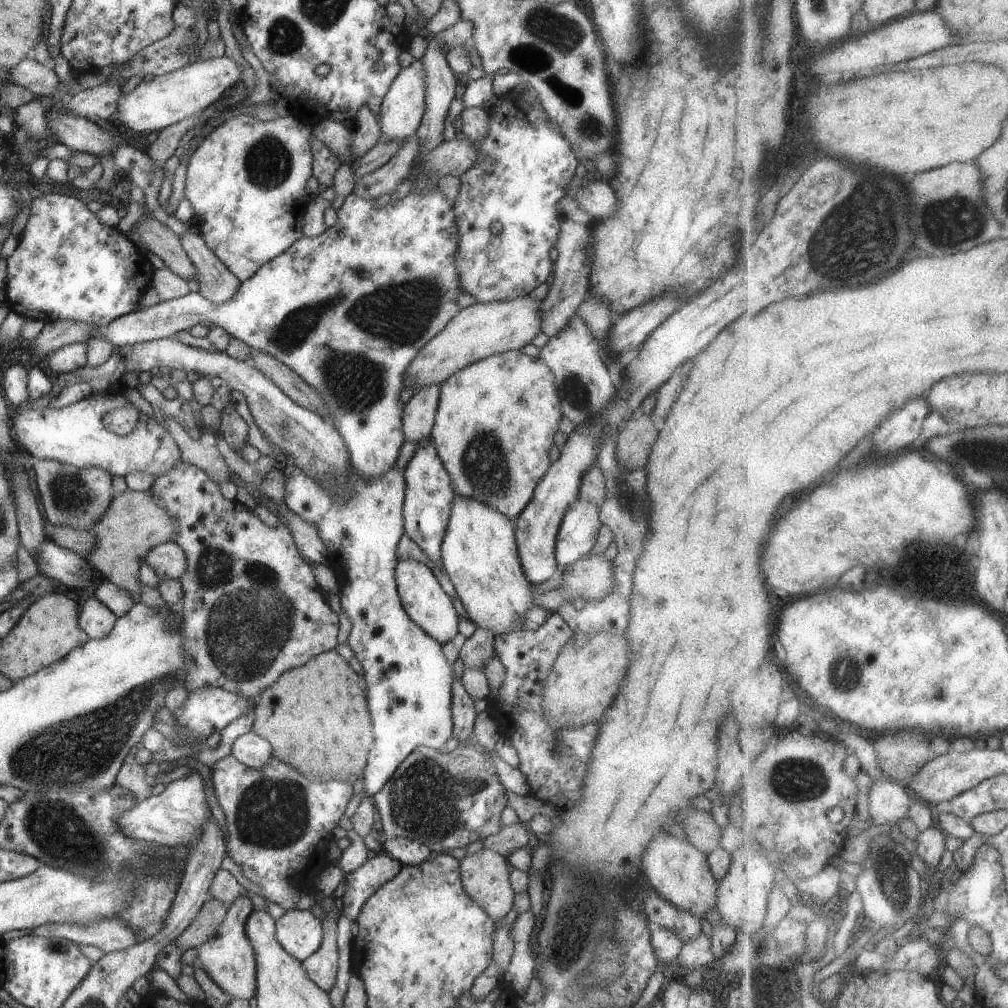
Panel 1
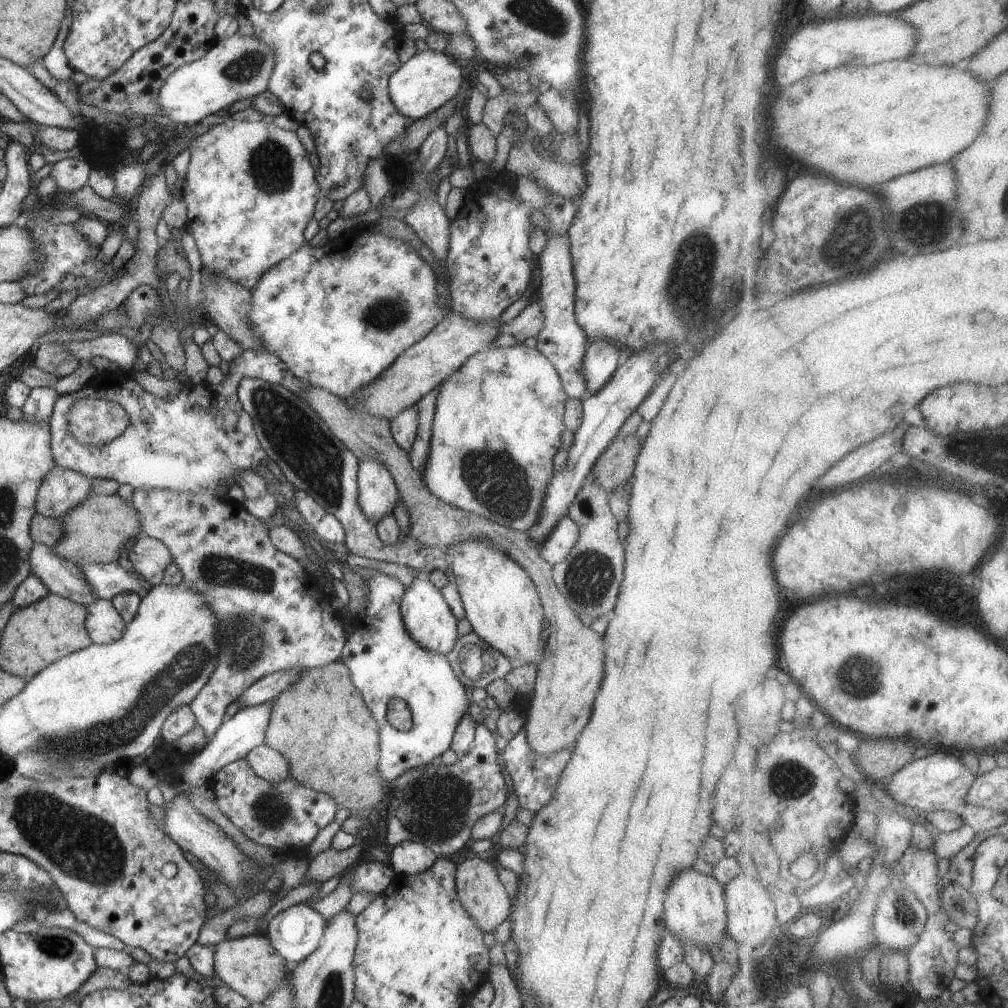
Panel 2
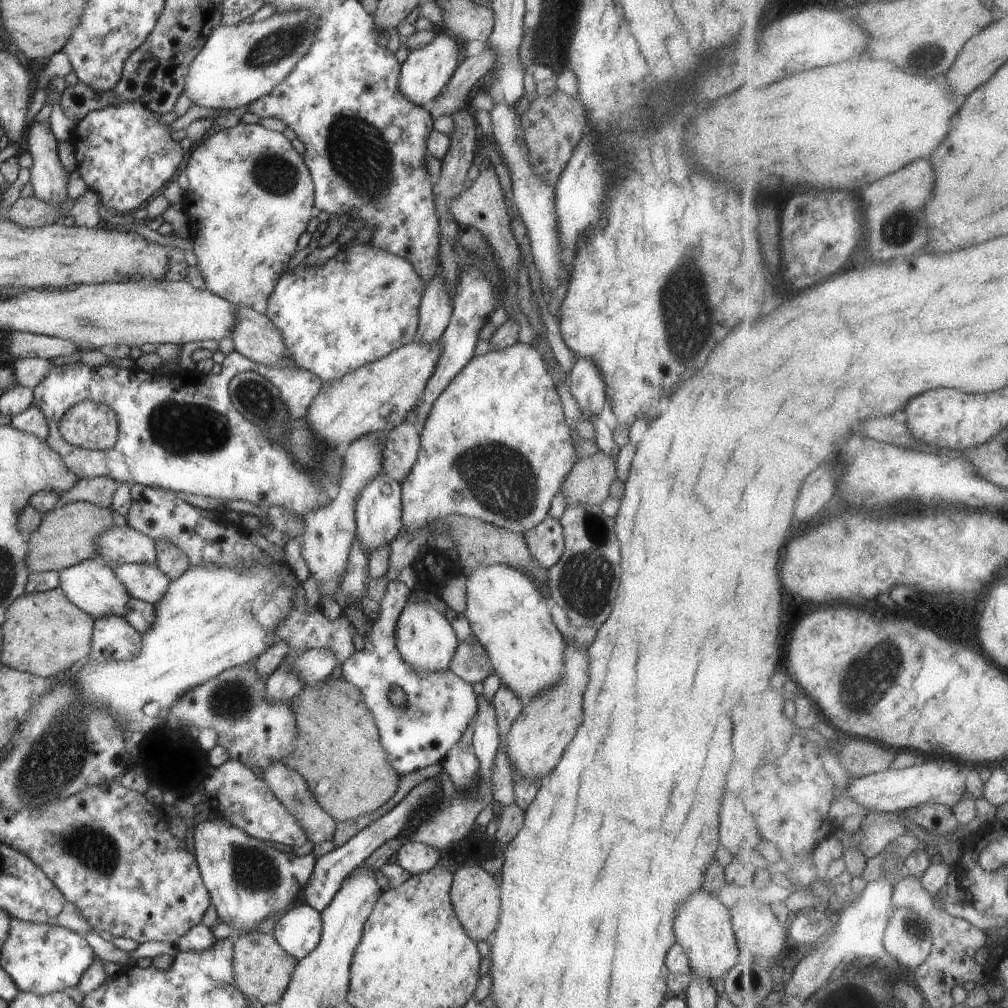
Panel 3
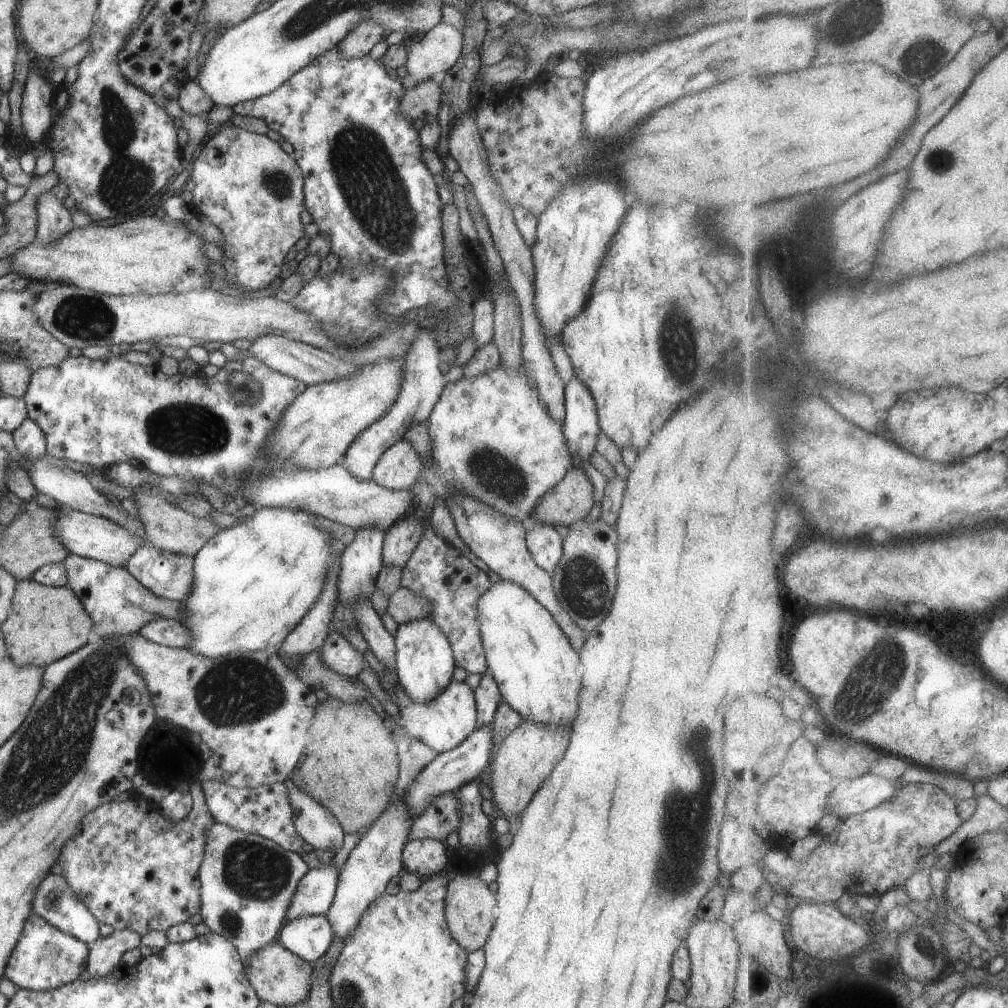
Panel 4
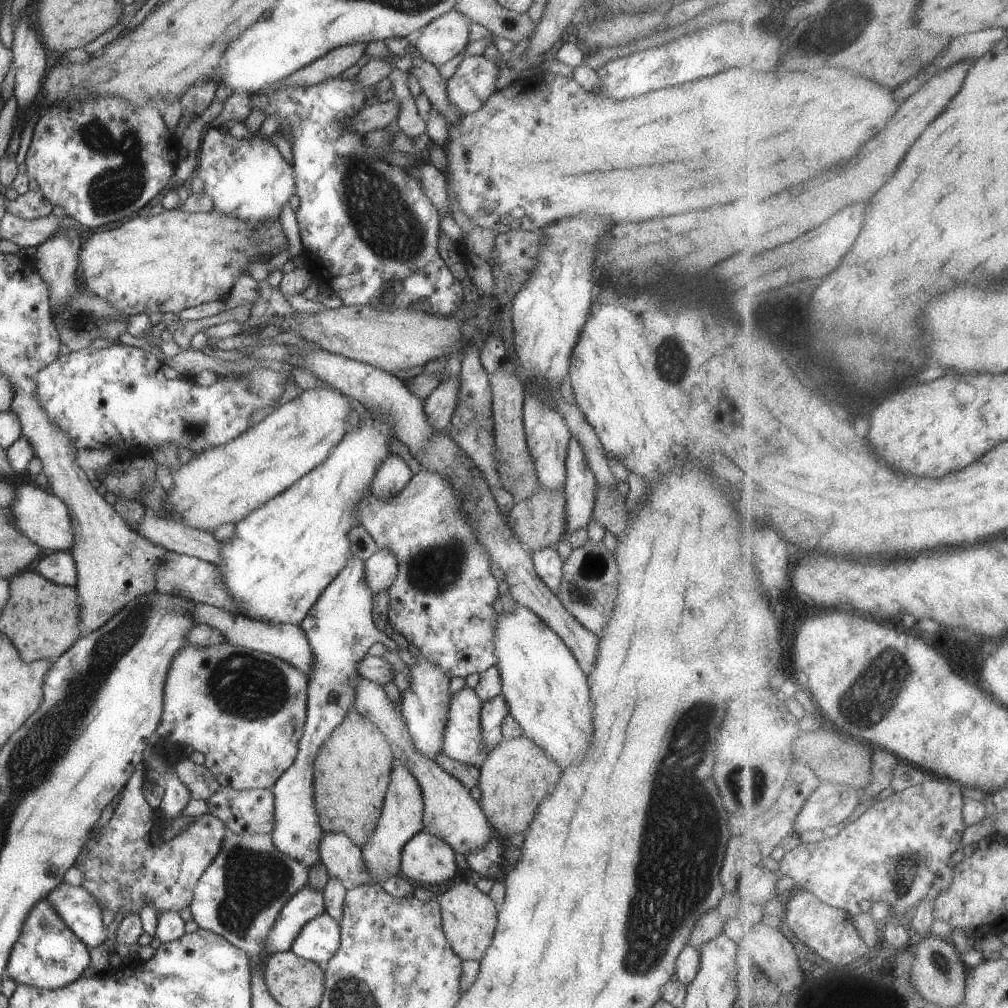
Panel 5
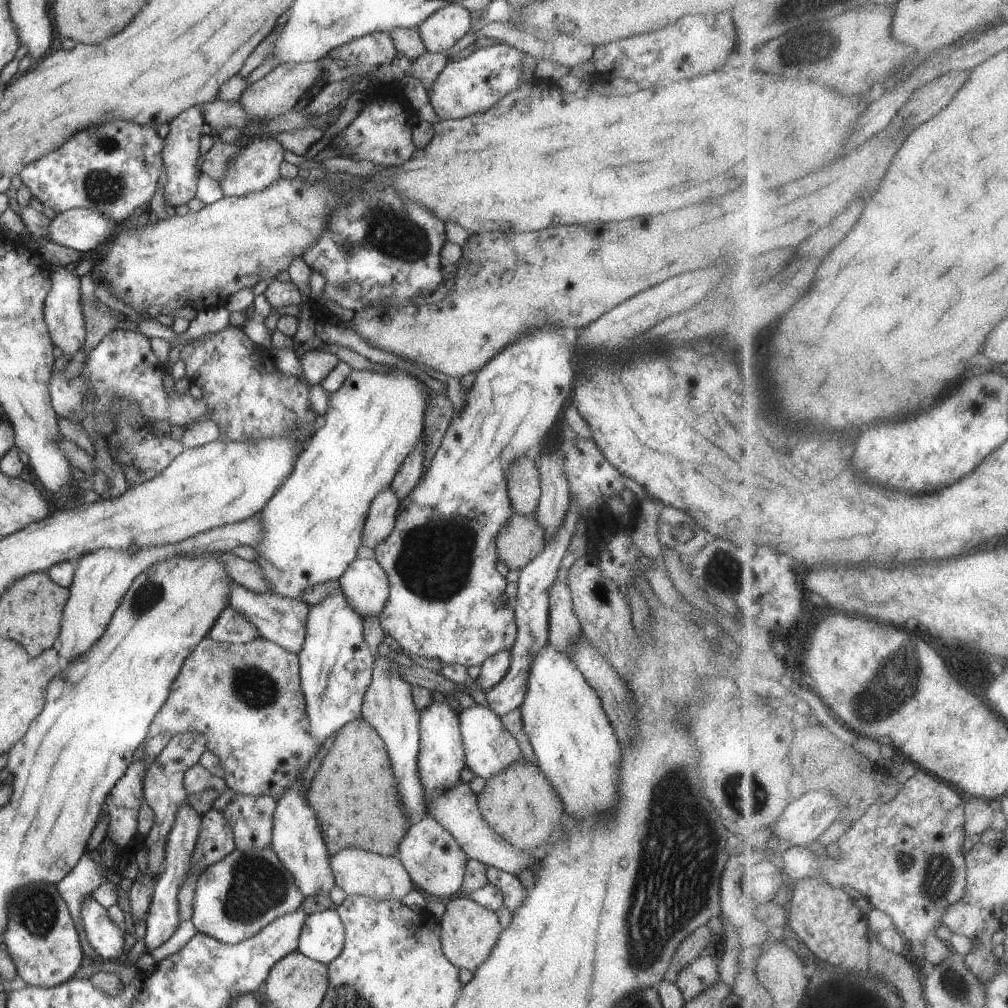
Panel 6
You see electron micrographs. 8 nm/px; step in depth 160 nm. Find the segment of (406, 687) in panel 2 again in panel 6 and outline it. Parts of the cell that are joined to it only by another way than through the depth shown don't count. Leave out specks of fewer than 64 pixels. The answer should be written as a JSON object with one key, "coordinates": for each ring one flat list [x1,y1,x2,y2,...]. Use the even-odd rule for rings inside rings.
{"coordinates":[[475,703,463,710,459,723,465,748,465,766,475,776,490,780,494,775,523,760,523,752,516,737,504,728,501,718,491,708]]}

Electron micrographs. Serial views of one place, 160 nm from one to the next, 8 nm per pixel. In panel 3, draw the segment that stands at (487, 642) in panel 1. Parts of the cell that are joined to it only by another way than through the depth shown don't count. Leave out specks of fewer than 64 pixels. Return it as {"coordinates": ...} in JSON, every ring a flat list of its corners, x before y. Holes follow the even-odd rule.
{"coordinates":[[460,641,454,656,449,664,450,670,473,685,480,682,489,674,494,674,493,664,491,663,487,650,478,642,470,645]]}

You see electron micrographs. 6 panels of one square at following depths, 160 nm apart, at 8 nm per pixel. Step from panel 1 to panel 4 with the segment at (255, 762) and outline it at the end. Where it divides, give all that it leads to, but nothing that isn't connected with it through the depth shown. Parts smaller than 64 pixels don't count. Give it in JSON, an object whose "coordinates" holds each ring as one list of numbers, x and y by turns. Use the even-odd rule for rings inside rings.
{"coordinates":[[298,787,289,790,289,806,298,834,317,851,333,851,342,848,345,832,339,820,311,795]]}

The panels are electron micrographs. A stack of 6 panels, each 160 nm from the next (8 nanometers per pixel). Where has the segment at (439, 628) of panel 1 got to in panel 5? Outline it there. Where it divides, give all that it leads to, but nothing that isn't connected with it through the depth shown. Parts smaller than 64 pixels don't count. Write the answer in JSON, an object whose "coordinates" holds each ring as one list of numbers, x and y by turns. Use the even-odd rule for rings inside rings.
{"coordinates":[[420,654,420,658,415,660,413,657,411,676,409,677,409,687,401,694,401,715,403,716,406,728,409,730,415,749,423,757,435,761,435,758,443,754,443,736,445,724,449,719,449,706,451,699,451,690,449,688,450,678,438,665,432,664,431,661]]}

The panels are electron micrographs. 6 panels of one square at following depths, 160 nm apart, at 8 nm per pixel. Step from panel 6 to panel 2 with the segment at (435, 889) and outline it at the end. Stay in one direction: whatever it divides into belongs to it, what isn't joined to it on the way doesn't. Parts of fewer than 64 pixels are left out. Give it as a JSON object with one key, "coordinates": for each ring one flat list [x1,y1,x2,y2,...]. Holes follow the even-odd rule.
{"coordinates":[[407,842,392,848,390,866,397,876,410,876,426,872,438,855,422,843]]}

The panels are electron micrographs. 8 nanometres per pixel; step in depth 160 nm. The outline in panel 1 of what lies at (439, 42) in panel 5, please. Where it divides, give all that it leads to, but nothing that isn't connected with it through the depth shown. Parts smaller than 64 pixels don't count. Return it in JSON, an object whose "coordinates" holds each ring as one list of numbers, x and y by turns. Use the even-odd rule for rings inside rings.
{"coordinates":[[414,59,410,66,400,69,381,102,377,119,385,134,382,140,402,140,414,136,425,113,425,88,425,66,421,60]]}

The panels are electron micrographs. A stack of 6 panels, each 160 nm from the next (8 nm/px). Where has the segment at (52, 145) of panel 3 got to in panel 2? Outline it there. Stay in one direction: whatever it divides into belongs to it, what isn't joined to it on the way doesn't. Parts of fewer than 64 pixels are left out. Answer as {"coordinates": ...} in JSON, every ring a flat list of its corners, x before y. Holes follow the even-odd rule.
{"coordinates":[[64,158,52,163,49,174,55,180,60,191,75,191,87,184,92,166,84,158]]}

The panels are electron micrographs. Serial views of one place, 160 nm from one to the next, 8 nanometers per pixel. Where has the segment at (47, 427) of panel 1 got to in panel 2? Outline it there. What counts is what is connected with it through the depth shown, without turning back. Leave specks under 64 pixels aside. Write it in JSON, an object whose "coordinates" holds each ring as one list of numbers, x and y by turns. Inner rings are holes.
{"coordinates":[[266,350,262,351,243,351,242,354,231,360,228,368,228,373,223,378,220,384,218,385,209,385,206,382,198,384,186,384,183,386,182,390,178,392,177,396,167,396,166,398,159,398,154,394,146,391,137,381,133,378,132,373,130,372,118,372,114,376,109,374,104,374,102,377,102,383,100,386,91,386,90,384,86,385,82,390,76,391,75,393,65,393,58,395,56,400,56,406,54,410,54,415,50,420,50,430,51,430,51,453,53,454,53,459,56,465,61,466,65,469,70,469,76,471,77,473,83,474,84,476,90,477,91,479,112,479,113,481,118,482,121,485,130,485,132,488,138,490,144,489,170,489,179,493,197,493,200,491,212,491,218,492,221,487,226,487,228,490,231,486,234,486,237,482,234,480,234,476,237,475,240,470,250,470,253,471,254,468,267,469,268,460,270,459,267,455,267,452,262,448,258,437,256,436,253,422,251,416,243,409,241,402,239,401,237,395,237,386,240,384,240,381,244,377,254,377,255,379,265,379,269,383,275,383,276,385,283,386,286,390,289,390,292,394,295,394,297,397,303,398,303,389,305,388,305,382,300,380,297,376,294,376,292,372,288,370,288,367,282,360,280,360,276,355,273,355,271,352],[83,397,92,398,92,399,104,399,107,401,114,401,120,403,128,413,129,416,129,425,128,428,124,429,124,432,121,432,120,436,117,436,111,443,107,445,83,445,77,441,67,429,67,414,69,410,78,402,78,400]]}

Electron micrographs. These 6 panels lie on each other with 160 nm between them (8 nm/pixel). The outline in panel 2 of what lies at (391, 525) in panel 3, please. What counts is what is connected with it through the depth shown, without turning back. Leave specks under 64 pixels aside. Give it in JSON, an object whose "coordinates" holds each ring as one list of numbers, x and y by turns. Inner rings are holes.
{"coordinates":[[360,461,357,472,359,507,374,525,392,513,399,494,391,472,378,461]]}

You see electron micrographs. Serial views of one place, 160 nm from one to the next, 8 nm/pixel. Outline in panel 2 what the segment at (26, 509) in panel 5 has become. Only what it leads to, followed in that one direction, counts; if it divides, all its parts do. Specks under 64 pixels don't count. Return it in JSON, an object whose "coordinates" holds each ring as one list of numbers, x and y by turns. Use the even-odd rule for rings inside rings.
{"coordinates":[[143,535,134,540,128,558,135,572,148,581,152,587,162,584,163,574,167,566,173,562,173,556,165,544]]}

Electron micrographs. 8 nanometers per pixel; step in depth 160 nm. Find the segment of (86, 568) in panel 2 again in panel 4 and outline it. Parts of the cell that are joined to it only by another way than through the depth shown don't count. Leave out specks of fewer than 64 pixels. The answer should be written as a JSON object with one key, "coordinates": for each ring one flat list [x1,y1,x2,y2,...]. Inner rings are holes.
{"coordinates":[[146,544,138,549,128,559,128,562,125,562,125,567,140,584,143,584,148,591,156,596,185,602,193,585,193,558,190,555,171,553]]}

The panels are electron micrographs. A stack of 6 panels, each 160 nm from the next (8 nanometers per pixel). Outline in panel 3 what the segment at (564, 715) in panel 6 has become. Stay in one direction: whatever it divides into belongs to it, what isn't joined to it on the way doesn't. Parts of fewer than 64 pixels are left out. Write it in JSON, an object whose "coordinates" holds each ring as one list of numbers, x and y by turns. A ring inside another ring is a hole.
{"coordinates":[[488,565,474,569,466,577,467,588,465,616,470,628,489,654,494,673,506,688,519,699,531,700,560,680,565,663,565,637,556,629,550,614,551,602,542,596,539,588,520,571,508,565]]}

